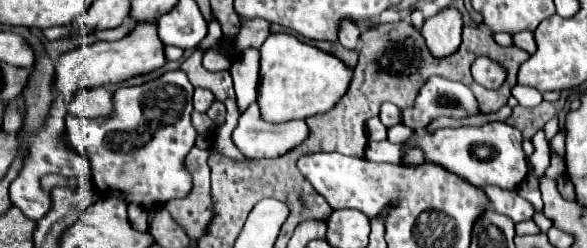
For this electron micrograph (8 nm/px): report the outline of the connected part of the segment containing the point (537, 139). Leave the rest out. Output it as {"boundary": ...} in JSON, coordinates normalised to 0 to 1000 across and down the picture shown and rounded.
{"boundary":[[[918,524],[918,540],[908,548],[908,581],[911,581],[911,613],[905,621],[901,653],[908,669],[911,694],[928,694],[935,669],[935,589],[932,589],[932,556],[928,556],[928,524]]]}

